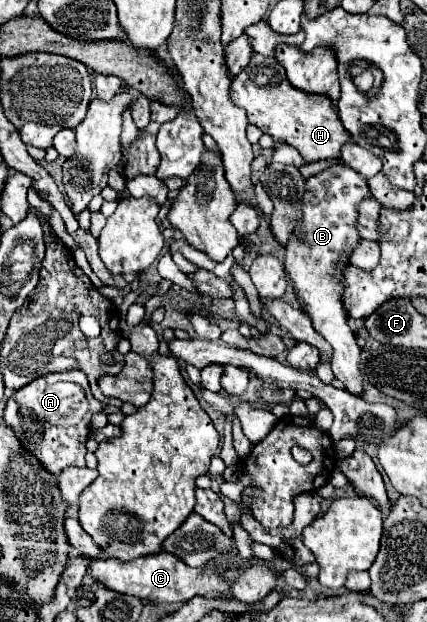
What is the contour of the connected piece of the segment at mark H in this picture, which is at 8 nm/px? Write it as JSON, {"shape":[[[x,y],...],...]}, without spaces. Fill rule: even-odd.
{"shape":[[[254,52],[250,56],[250,64],[238,76],[234,76],[230,84],[230,98],[236,106],[246,110],[250,124],[274,140],[294,146],[306,162],[338,158],[342,144],[350,140],[350,134],[346,134],[330,98],[294,90],[286,82],[282,64],[276,58]]]}

